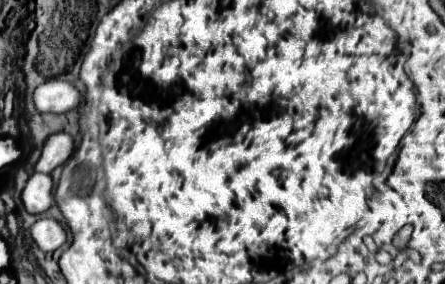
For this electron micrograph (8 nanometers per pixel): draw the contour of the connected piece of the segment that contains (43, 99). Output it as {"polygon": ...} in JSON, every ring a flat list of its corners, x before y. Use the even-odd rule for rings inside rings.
{"polygon":[[49,80,35,90,33,102,39,112,65,114,81,106,81,94,71,82]]}

